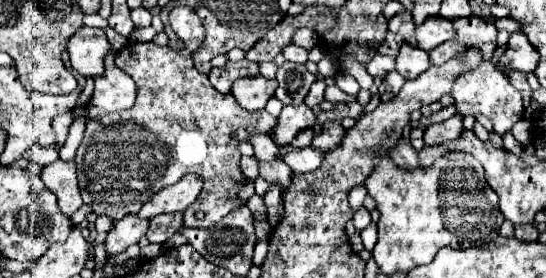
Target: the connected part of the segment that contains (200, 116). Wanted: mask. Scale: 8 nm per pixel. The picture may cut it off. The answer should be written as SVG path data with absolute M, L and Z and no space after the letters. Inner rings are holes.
M129 42L117 52L115 64L135 80L137 100L133 108L125 112L87 120L83 142L75 154L83 202L89 204L95 214L121 218L129 212L137 212L143 206L143 200L147 200L147 182L163 182L163 170L167 168L185 168L187 172L195 172L203 178L203 193L184 211L185 227L209 228L233 208L245 204L247 198L255 194L255 190L253 182L245 180L245 176L241 174L241 154L237 150L237 144L255 132L269 132L275 126L277 118L267 110L243 110L231 92L217 92L207 76L197 72L187 48L173 50L168 45L157 46L153 42Z

